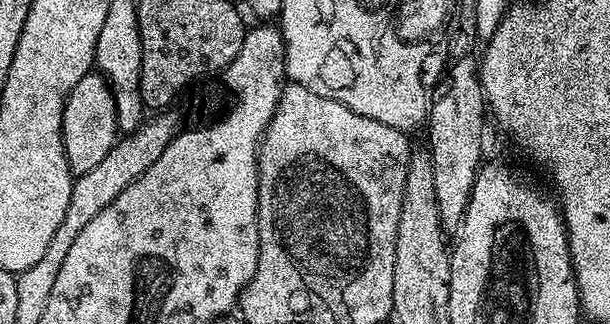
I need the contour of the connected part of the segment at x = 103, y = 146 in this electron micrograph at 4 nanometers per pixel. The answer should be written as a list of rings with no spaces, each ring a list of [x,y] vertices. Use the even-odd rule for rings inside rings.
[[[98,72],[81,76],[73,84],[73,92],[69,92],[63,109],[63,147],[72,175],[90,172],[96,164],[101,164],[115,146],[118,130],[113,92],[107,79]]]

